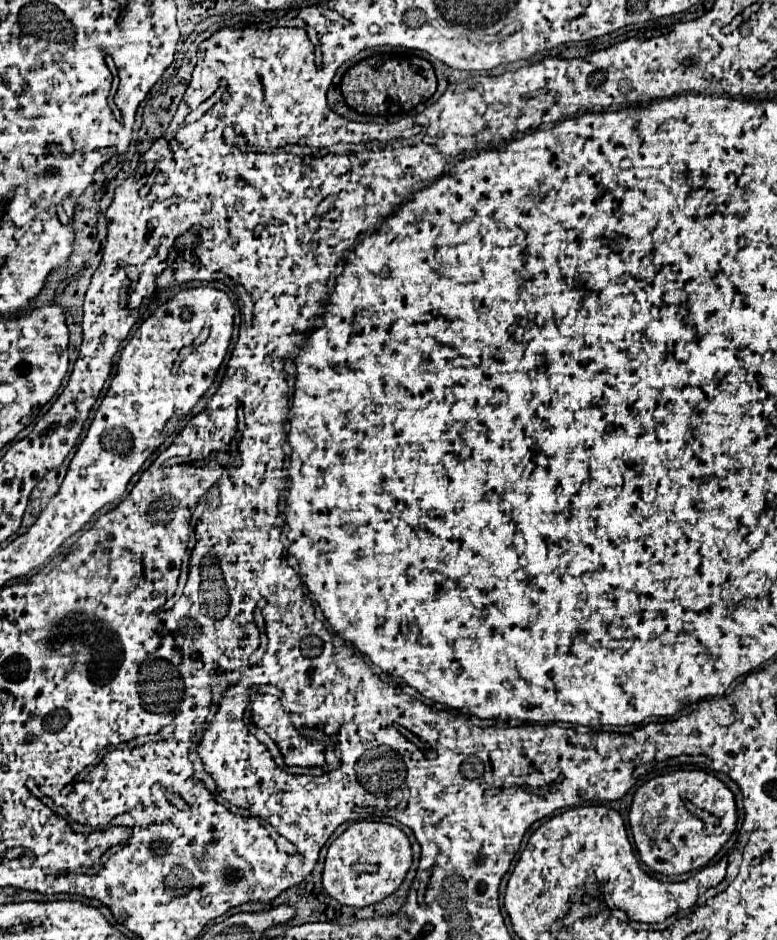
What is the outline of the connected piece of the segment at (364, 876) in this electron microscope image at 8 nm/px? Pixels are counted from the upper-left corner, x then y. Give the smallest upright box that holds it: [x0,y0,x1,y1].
[322,822,412,906]

